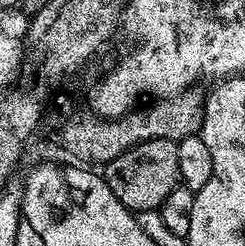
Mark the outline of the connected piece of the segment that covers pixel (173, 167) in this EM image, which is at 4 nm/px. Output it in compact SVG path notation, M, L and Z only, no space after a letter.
M150 139L130 147L122 155L118 155L103 166L104 182L114 191L114 195L133 213L159 210L161 203L180 185L178 171L178 147L175 141L166 139Z

